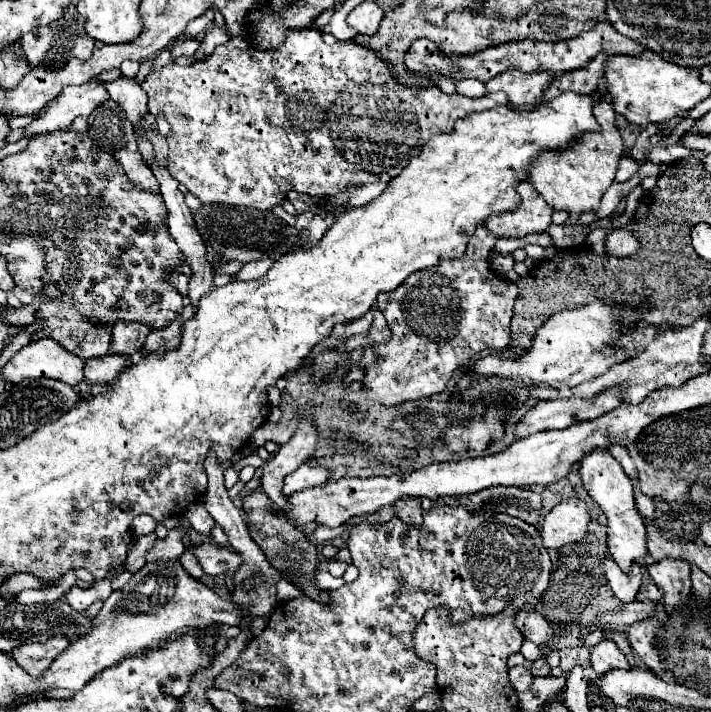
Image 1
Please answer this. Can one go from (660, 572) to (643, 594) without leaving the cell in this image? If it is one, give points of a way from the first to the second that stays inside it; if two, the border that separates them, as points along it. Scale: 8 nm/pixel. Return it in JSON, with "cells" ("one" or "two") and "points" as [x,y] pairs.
{"cells":"two","points":[[653,582],[663,591],[663,597],[660,603]]}

